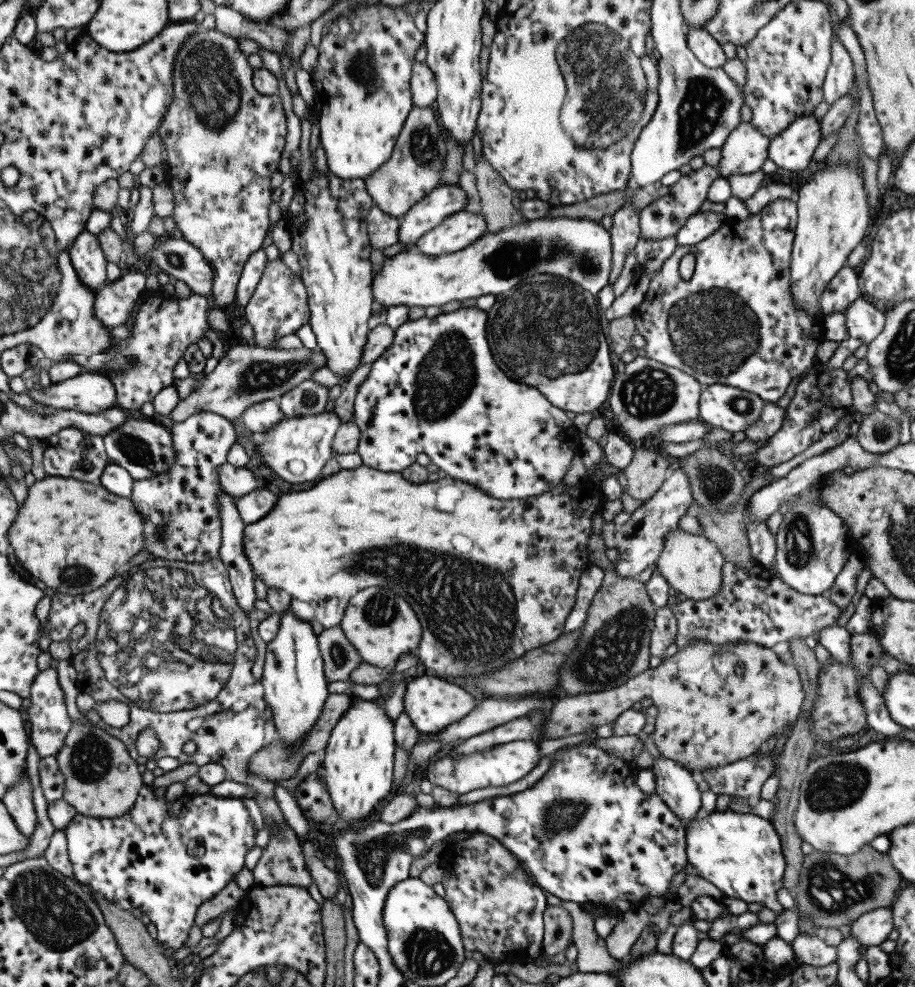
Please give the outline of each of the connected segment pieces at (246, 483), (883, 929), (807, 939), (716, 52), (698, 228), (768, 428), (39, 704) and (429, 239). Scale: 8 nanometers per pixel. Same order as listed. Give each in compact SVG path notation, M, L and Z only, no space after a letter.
M228 463L221 465L219 480L223 492L235 499L253 492L259 486L258 478L254 472L246 467L238 468Z
M892 905L865 912L851 926L851 934L860 945L879 946L894 929Z
M799 933L791 945L797 961L815 968L827 966L827 964L835 962L838 957L837 948L825 944L822 935Z
M693 26L688 28L688 33L686 33L687 46L700 60L700 63L705 64L708 68L723 67L728 59L722 51L722 46L715 38L705 29L693 28Z
M713 211L693 214L675 234L674 237L677 240L677 244L690 247L706 239L716 229L722 227L722 221L726 217L728 216L724 213L716 213Z
M766 402L762 413L760 413L760 419L744 430L746 440L764 444L766 440L780 430L781 424L784 422L784 413L786 413L784 402L779 404Z
M55 666L39 671L31 684L29 699L31 702L28 710L28 722L31 726L28 729L30 743L34 744L40 757L56 755L64 745L65 736L72 726L72 719L67 711L65 694L58 682L58 671Z
M462 209L424 233L416 242L416 251L432 257L451 254L472 244L487 232L487 228L483 214Z

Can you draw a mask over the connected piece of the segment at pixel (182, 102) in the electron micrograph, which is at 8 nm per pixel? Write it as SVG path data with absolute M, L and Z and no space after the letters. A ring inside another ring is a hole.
M202 24L188 37L173 63L174 98L170 101L158 132L166 150L166 183L174 192L174 218L183 238L200 249L214 272L211 301L222 308L236 302L237 284L244 264L262 248L273 225L269 219L272 202L270 176L278 172L278 163L286 146L287 119L281 99L264 96L253 85L254 69L240 51L238 37L223 34Z

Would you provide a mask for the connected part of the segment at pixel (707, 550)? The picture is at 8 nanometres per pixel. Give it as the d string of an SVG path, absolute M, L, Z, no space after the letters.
M681 529L671 530L666 534L663 548L656 559L655 568L666 578L673 593L683 599L698 601L708 600L719 594L725 558L707 537L688 534Z

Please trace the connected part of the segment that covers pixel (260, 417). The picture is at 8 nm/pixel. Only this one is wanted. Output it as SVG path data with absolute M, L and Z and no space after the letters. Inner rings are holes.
M270 399L249 406L241 415L242 424L253 434L268 431L278 421L284 419L279 407L279 399Z

